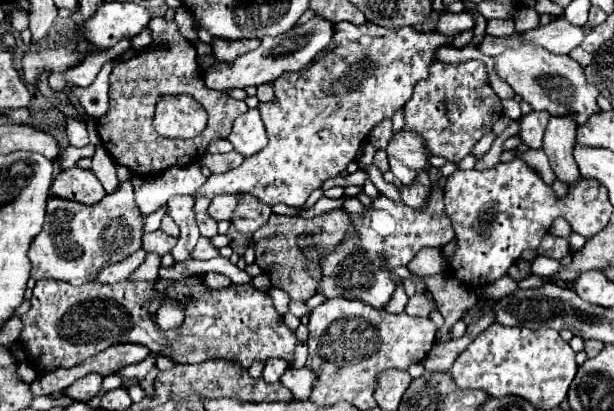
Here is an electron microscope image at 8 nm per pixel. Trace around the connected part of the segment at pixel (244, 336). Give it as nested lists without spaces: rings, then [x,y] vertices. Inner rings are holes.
[[[190,278],[178,280],[178,284],[166,292],[166,294],[156,294],[152,290],[154,282],[138,282],[138,280],[122,280],[116,284],[100,284],[100,282],[88,282],[84,286],[68,286],[66,282],[36,282],[32,290],[32,300],[30,300],[30,310],[20,318],[22,320],[22,332],[20,332],[20,342],[28,352],[30,362],[34,364],[36,370],[48,372],[56,368],[72,368],[82,364],[86,358],[96,356],[104,348],[112,344],[142,344],[150,348],[150,352],[158,352],[162,356],[172,358],[174,362],[204,362],[208,358],[224,358],[224,360],[238,360],[244,368],[250,368],[254,360],[266,360],[266,358],[284,358],[292,360],[292,350],[296,346],[296,336],[292,330],[288,330],[282,322],[282,316],[276,314],[272,300],[268,298],[266,292],[256,290],[252,284],[244,286],[228,286],[224,290],[208,290],[206,286],[200,286],[200,282],[192,282]],[[192,296],[194,302],[186,304],[186,298]],[[162,298],[176,298],[184,304],[186,308],[186,322],[182,326],[160,332],[154,314],[156,308],[160,306]]]

